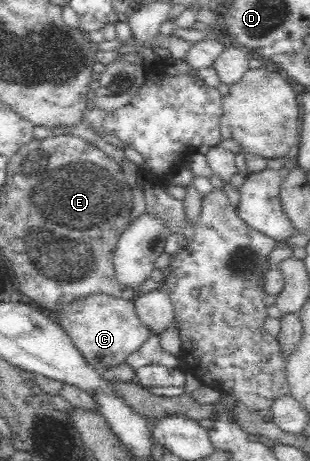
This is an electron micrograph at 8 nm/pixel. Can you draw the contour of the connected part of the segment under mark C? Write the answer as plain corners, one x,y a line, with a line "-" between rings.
102,293
70,303
56,315
48,315
72,338
74,346
80,350
88,365
99,370
124,364
128,355
141,349
152,337
150,328
138,319
133,300
118,299

